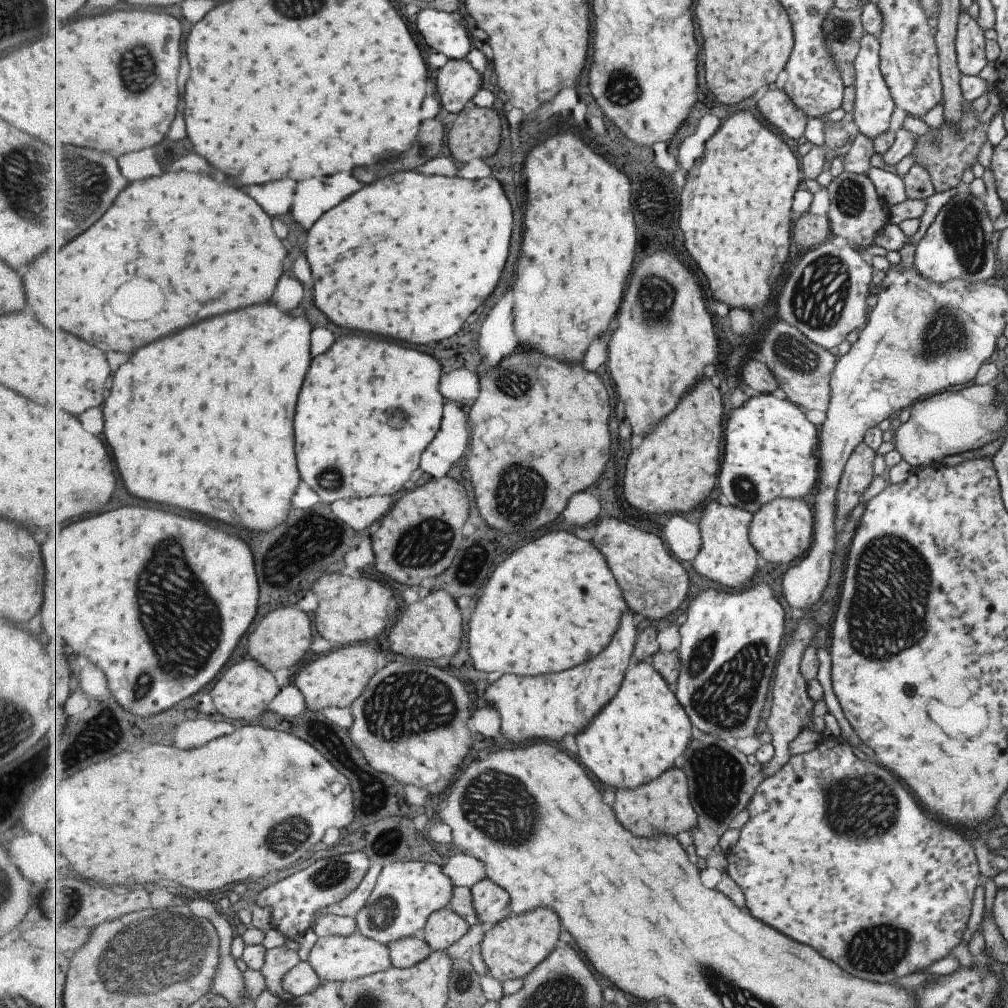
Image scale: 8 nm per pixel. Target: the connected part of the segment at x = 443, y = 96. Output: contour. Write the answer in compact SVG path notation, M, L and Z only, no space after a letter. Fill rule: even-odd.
M450 60L439 70L437 95L447 112L459 115L466 110L481 86L481 74L467 60Z

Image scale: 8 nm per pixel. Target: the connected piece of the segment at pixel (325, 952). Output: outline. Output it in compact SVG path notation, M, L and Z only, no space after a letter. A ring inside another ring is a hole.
M359 931L348 937L337 935L319 938L311 948L307 960L323 981L333 982L354 981L392 966L391 948Z

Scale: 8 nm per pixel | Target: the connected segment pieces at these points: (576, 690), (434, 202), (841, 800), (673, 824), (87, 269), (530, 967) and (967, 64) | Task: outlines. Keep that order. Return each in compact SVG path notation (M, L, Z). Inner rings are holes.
M628 608L612 643L593 660L560 673L536 677L502 675L495 684L488 684L489 690L487 694L483 692L483 697L499 710L503 736L515 744L523 744L535 738L561 742L567 734L583 732L620 691L634 662L638 636L633 612Z
M399 172L393 176L387 176L375 184L365 186L359 194L353 194L347 202L341 206L329 210L309 232L309 246L306 247L306 257L313 266L313 278L315 278L315 302L337 326L361 330L369 334L379 334L385 338L427 346L431 342L441 342L449 336L455 336L465 326L467 318L495 292L499 278L507 266L509 258L509 246L511 246L511 234L513 234L513 206L501 186L495 178L485 180L465 180L465 178L445 178L445 176L421 176L417 172Z
M823 736L812 751L793 755L777 774L765 778L759 785L748 809L751 811L750 819L740 831L737 844L727 853L726 860L728 873L743 889L747 908L753 916L757 916L757 920L763 920L779 932L785 932L797 942L817 948L821 956L833 960L837 966L845 968L845 972L857 978L869 978L877 982L891 982L901 976L919 972L935 960L948 956L949 950L961 941L961 934L971 914L973 890L982 880L971 845L955 832L951 824L943 823L941 826L931 820L923 812L923 808L913 800L913 796L887 770L879 768L873 762L867 762L867 759L855 758L844 740Z
M682 764L677 768L671 769L663 774L662 777L651 781L648 785L643 785L633 790L619 790L617 792L617 818L625 828L631 832L637 832L637 836L659 836L659 834L681 834L688 832L691 834L697 828L700 816L697 814L696 807L692 803L691 788L687 773Z
M167 172L159 178L151 178L145 182L131 184L125 192L121 192L117 204L83 236L66 244L62 249L44 250L35 257L20 272L26 311L46 329L63 329L81 336L83 340L89 340L89 344L97 344L97 348L105 348L105 352L129 352L143 348L145 344L171 336L181 328L187 328L191 324L197 324L201 320L207 320L211 316L235 312L241 308L249 308L255 304L267 304L273 300L275 288L279 284L279 278L285 272L285 260L292 256L287 252L285 244L279 240L273 228L273 218L243 190L233 188L225 182L217 182L209 176L189 174L189 172Z
M537 908L533 912L509 916L493 927L487 928L482 942L482 957L497 981L502 983L505 980L524 979L556 950L559 946L561 930L563 926L559 916L547 908Z
M959 9L954 34L956 65L961 75L978 75L985 66L984 34L966 10Z

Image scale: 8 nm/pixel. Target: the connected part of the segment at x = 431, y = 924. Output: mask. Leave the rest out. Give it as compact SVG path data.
M447 908L429 917L422 935L434 951L444 951L461 940L469 930L468 921L461 914Z

